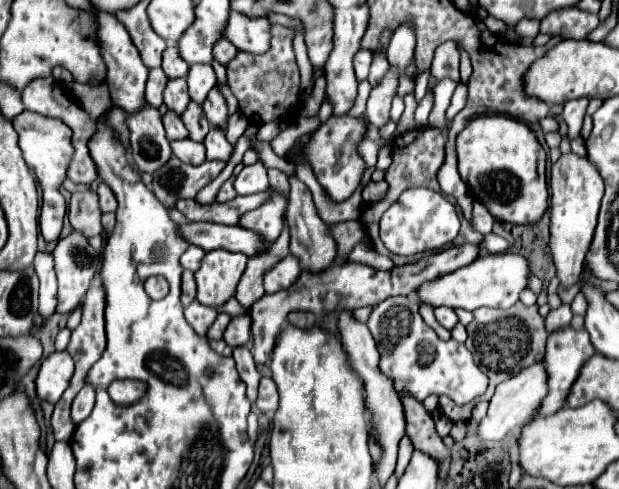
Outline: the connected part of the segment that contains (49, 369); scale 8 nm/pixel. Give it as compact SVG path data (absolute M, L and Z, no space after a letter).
M68 352L50 354L42 362L36 378L38 396L48 402L58 402L64 390L68 388L72 374L74 374L74 360Z

